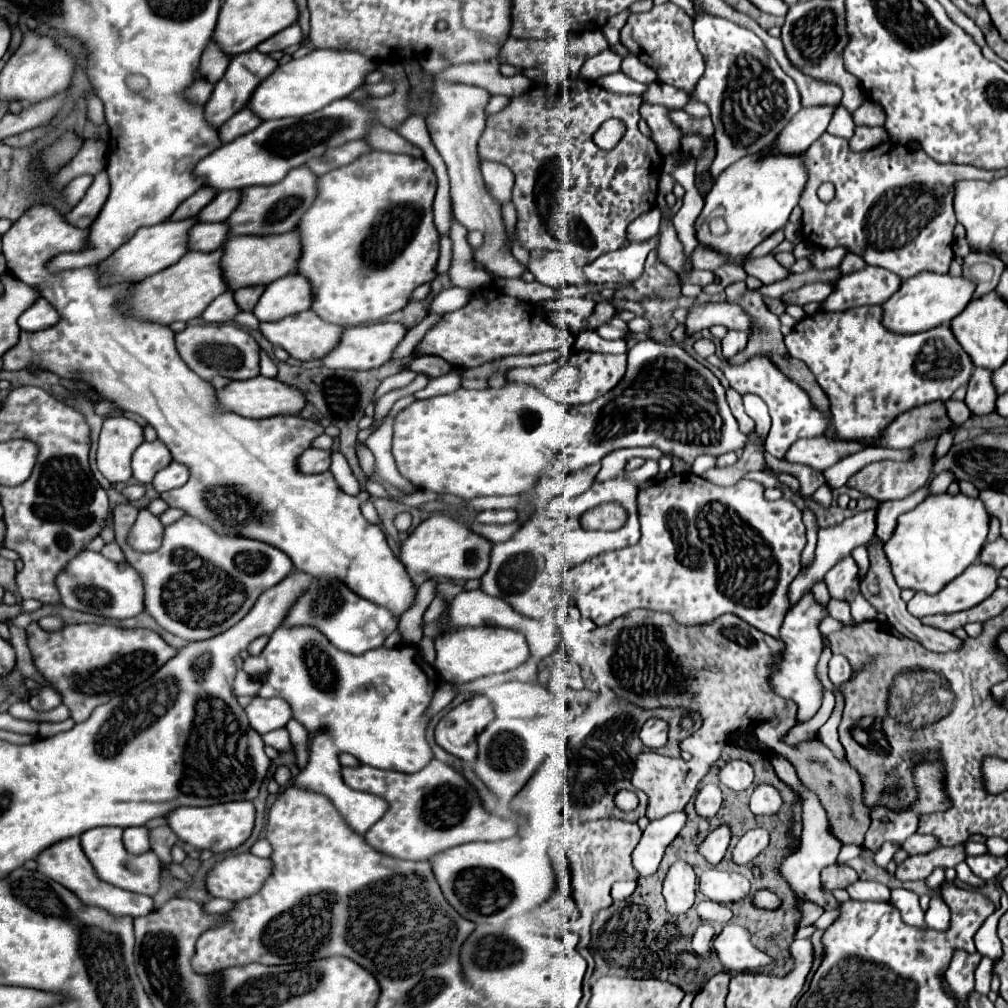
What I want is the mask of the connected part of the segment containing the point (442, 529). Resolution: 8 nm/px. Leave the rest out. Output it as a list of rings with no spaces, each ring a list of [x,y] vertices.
[[[434,514],[426,518],[400,546],[400,562],[406,566],[414,584],[422,584],[430,578],[448,578],[456,582],[466,582],[472,578],[480,578],[488,568],[492,542],[480,538],[458,520],[442,514]]]

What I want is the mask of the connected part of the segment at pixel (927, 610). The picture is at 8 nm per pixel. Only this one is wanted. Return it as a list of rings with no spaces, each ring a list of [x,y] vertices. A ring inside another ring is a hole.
[[[974,562],[954,584],[946,584],[946,588],[934,596],[922,596],[916,592],[908,602],[908,612],[916,618],[932,616],[932,614],[952,614],[960,610],[968,610],[974,604],[980,604],[990,592],[996,588],[998,570],[986,564]]]

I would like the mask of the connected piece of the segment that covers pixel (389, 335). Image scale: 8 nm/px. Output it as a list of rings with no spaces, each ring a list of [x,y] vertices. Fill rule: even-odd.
[[[378,322],[378,324],[346,328],[338,348],[334,348],[334,352],[330,352],[322,362],[328,368],[350,368],[350,370],[380,368],[392,358],[396,346],[402,342],[404,336],[406,336],[406,326],[400,322]]]

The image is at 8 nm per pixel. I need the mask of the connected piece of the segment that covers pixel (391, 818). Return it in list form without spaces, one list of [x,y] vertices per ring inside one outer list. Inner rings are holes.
[[[436,758],[414,774],[382,770],[368,764],[358,764],[356,768],[344,766],[342,778],[346,786],[376,794],[388,802],[386,814],[364,838],[374,850],[392,858],[430,860],[434,854],[466,842],[504,840],[516,834],[514,822],[488,814],[482,808],[476,790],[454,768]]]

